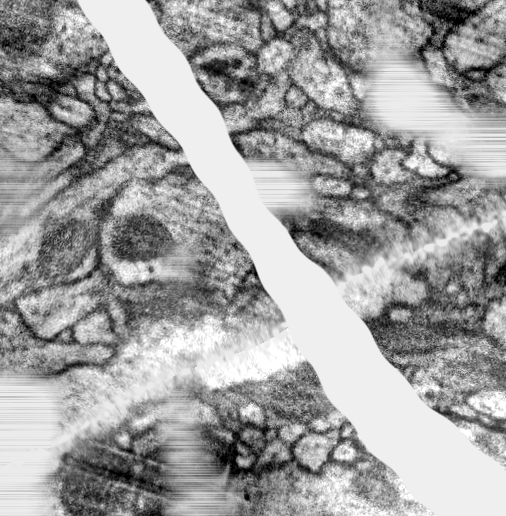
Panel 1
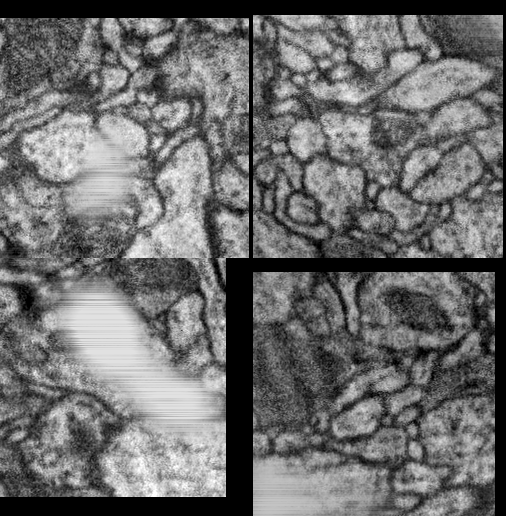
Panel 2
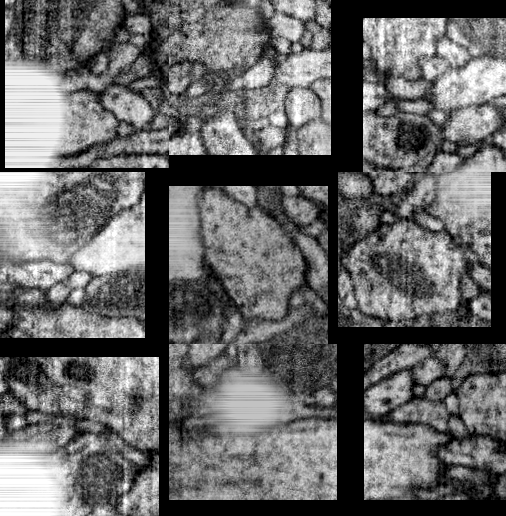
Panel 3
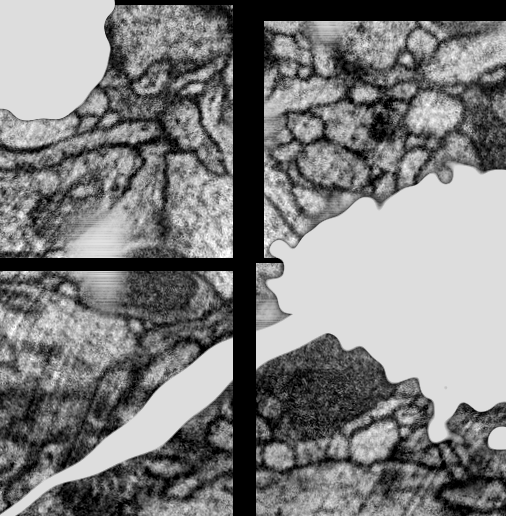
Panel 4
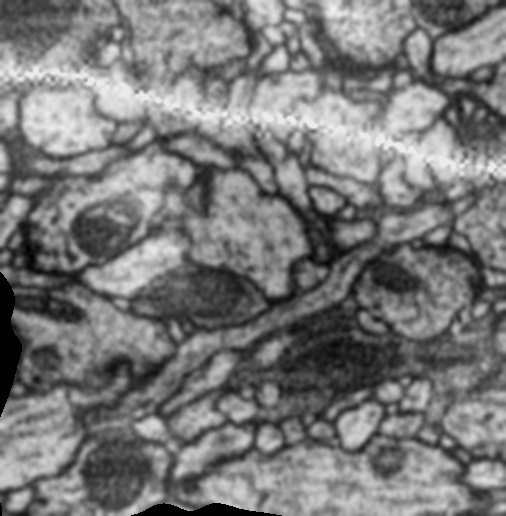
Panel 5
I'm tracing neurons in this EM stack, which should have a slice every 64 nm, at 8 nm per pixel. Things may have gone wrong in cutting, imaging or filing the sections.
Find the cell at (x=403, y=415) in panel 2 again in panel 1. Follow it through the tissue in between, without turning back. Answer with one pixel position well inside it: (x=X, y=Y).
(x=346, y=452)

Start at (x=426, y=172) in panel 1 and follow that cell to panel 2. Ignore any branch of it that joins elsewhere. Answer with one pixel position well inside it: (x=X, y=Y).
(x=423, y=159)

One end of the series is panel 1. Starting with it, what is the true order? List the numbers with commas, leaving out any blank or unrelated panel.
1, 5, 4, 3, 2

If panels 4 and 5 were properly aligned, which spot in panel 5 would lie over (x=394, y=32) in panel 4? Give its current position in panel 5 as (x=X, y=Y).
(x=387, y=27)

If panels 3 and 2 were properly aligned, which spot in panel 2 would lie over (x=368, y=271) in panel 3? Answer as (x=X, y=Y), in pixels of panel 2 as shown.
(x=372, y=303)

